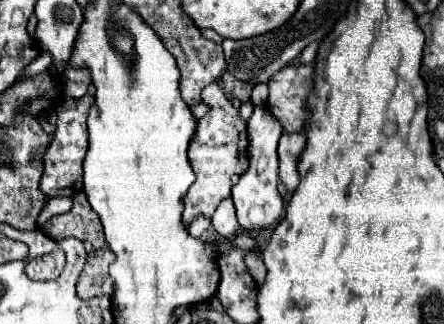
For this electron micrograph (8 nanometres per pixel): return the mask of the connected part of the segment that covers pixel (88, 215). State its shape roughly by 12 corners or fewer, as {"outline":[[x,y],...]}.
{"outline":[[83,192],[73,208],[53,216],[43,232],[53,240],[75,236],[105,246],[99,216]]}

